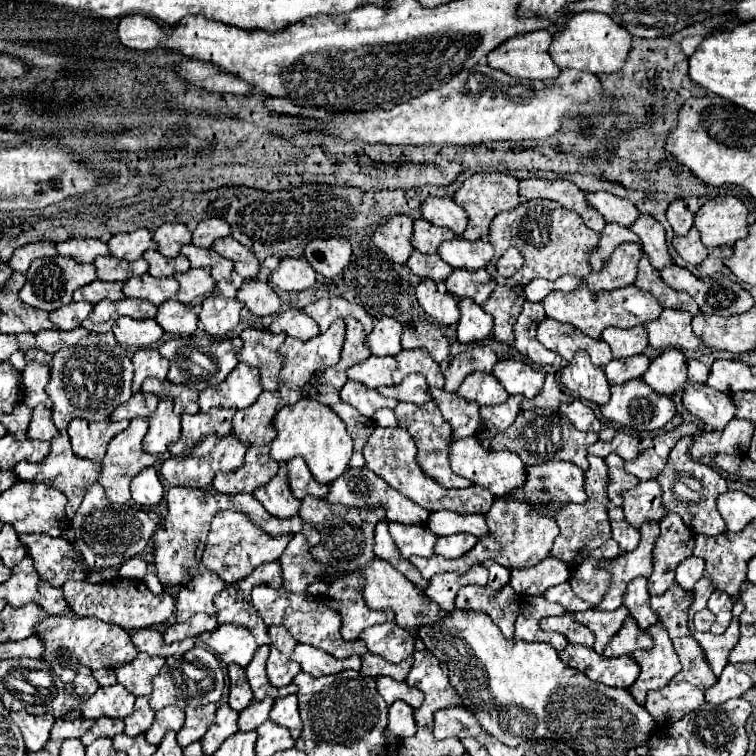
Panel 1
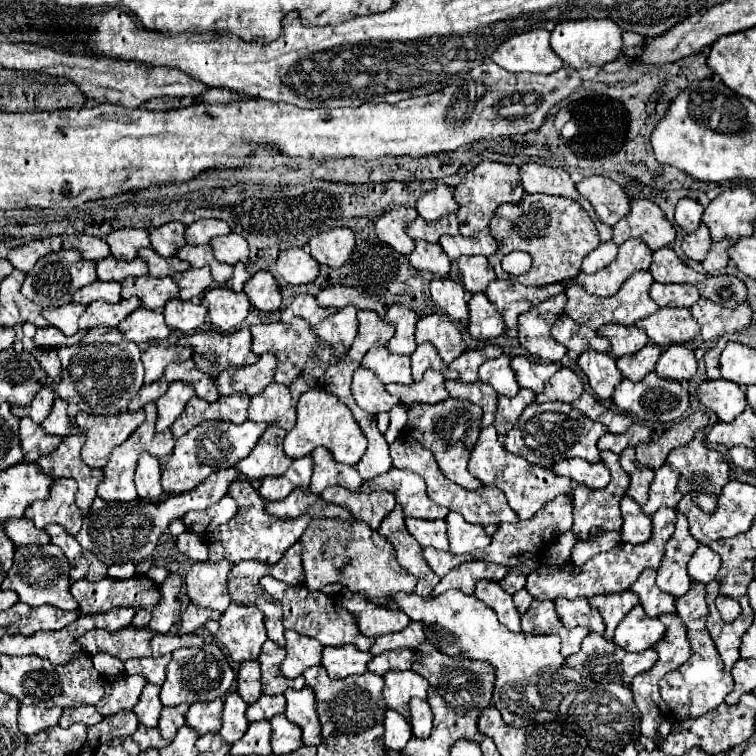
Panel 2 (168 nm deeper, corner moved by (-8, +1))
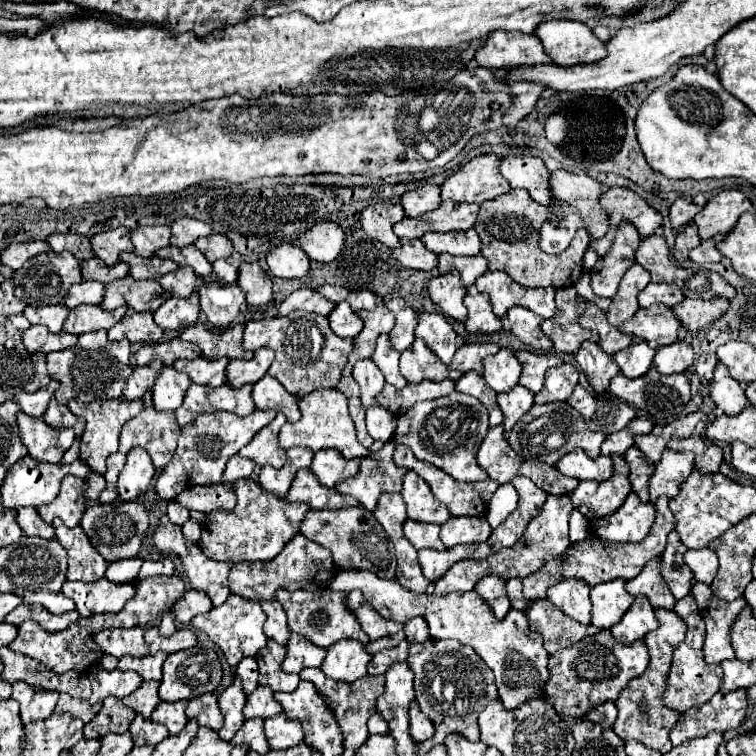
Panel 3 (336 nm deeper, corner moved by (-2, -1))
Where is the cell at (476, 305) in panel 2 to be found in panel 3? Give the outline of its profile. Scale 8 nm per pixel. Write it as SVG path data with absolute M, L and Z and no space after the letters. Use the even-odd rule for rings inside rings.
M484 293L478 295L466 295L464 305L468 307L466 317L466 329L470 333L494 333L502 329L502 319L498 319L492 313L490 297Z

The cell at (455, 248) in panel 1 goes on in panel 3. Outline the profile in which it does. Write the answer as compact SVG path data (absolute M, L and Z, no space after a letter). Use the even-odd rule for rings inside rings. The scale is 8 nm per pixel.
M474 229L454 231L454 233L430 233L422 237L422 243L438 253L450 255L478 255L480 253L480 237Z

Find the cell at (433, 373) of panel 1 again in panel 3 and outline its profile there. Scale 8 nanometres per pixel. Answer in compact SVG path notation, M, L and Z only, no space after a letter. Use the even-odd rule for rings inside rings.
M414 339L414 343L402 353L400 357L400 373L410 383L420 383L424 379L444 381L444 379L458 379L460 373L454 373L422 343L422 339Z

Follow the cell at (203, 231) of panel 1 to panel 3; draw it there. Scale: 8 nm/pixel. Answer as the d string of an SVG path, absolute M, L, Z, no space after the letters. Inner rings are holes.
M182 217L182 219L176 219L172 223L172 237L170 237L170 245L174 247L188 247L192 245L198 237L206 237L210 235L212 229L198 221L198 219L188 219L188 217Z

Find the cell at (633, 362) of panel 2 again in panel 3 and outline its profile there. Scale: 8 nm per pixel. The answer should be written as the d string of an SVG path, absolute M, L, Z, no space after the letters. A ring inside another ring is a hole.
M638 341L638 343L632 343L630 347L618 351L614 355L614 361L618 363L620 371L626 377L642 377L650 369L654 353L656 351L648 343Z

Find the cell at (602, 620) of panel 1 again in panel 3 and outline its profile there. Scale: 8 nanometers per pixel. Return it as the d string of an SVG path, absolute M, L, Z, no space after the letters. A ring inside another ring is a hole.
M612 579L592 587L592 625L600 629L610 629L622 619L622 615L634 603L634 597L624 589L624 579Z

